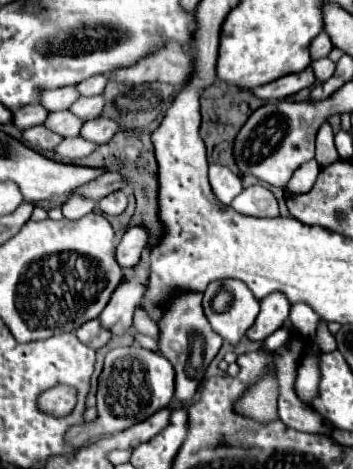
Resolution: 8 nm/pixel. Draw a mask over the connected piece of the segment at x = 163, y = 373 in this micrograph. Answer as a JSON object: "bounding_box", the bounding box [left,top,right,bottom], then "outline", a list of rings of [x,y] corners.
{"bounding_box":[66,344,174,448],"outline":[[[140,344],[114,348],[106,354],[104,370],[98,380],[98,396],[96,396],[98,420],[70,428],[66,438],[76,448],[82,448],[88,444],[92,436],[114,434],[150,418],[154,412],[166,408],[172,396],[174,396],[174,366],[160,352],[150,352]]]}

